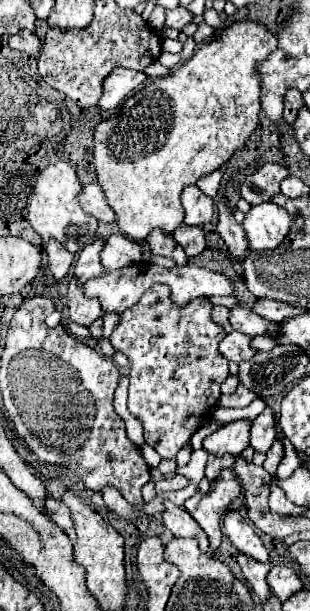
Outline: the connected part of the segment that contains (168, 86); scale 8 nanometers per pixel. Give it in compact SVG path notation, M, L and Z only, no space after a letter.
M241 20L223 28L215 40L197 46L191 60L181 64L175 72L163 78L149 78L131 96L119 104L117 112L97 124L93 132L93 164L97 182L105 192L107 204L115 212L119 230L137 242L159 228L165 234L173 234L183 224L181 192L195 184L199 176L219 170L235 150L259 128L259 76L255 76L255 64L265 60L275 50L277 38L263 24Z

